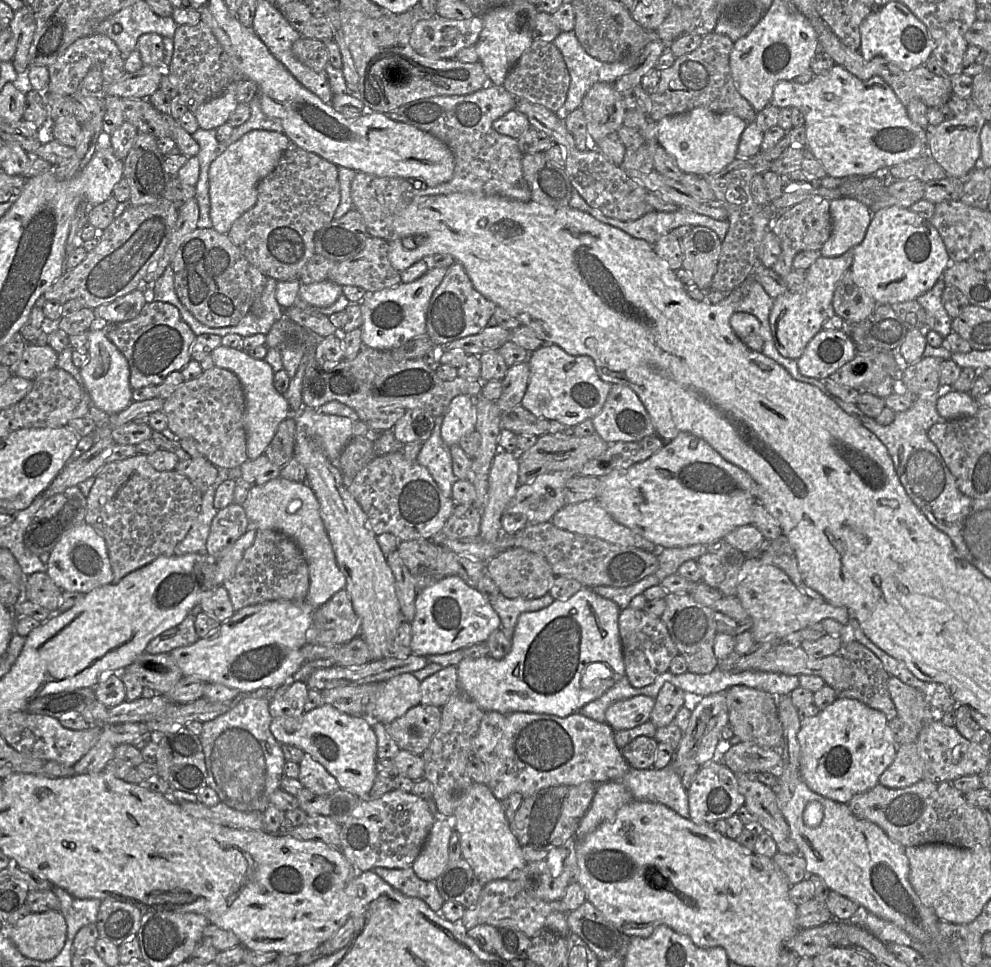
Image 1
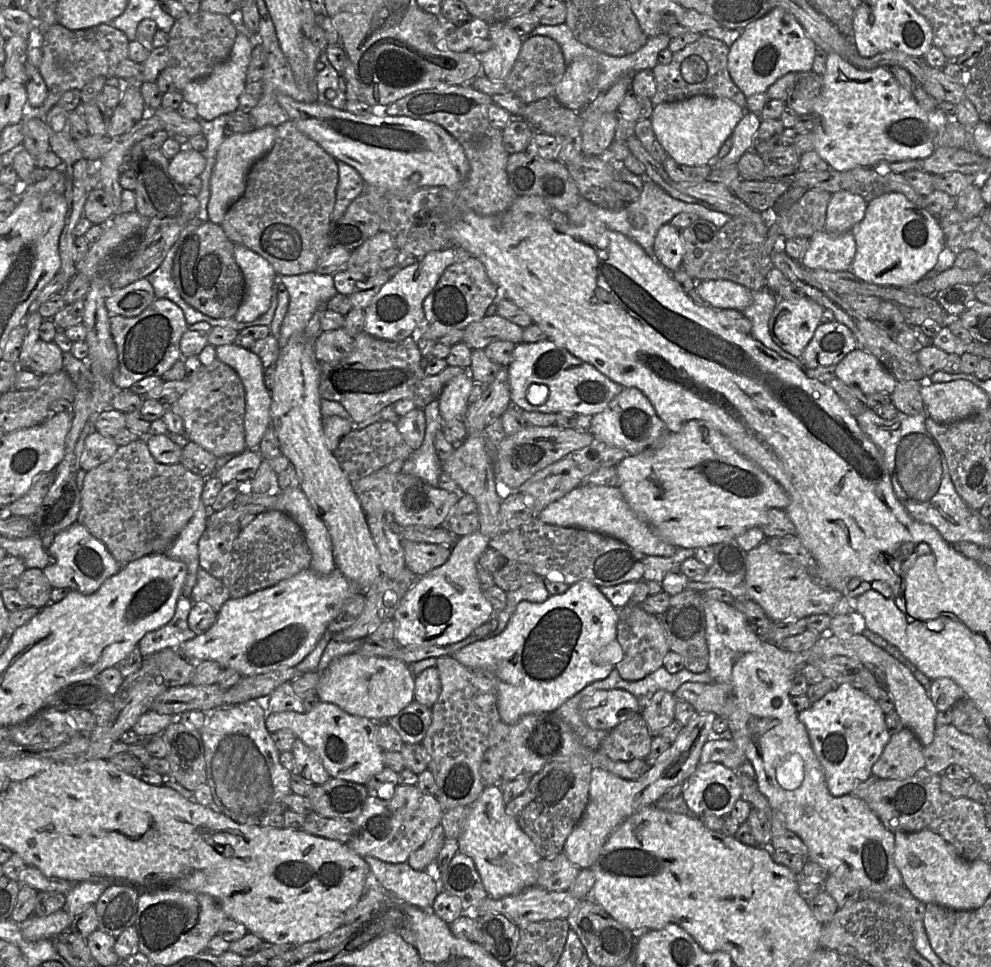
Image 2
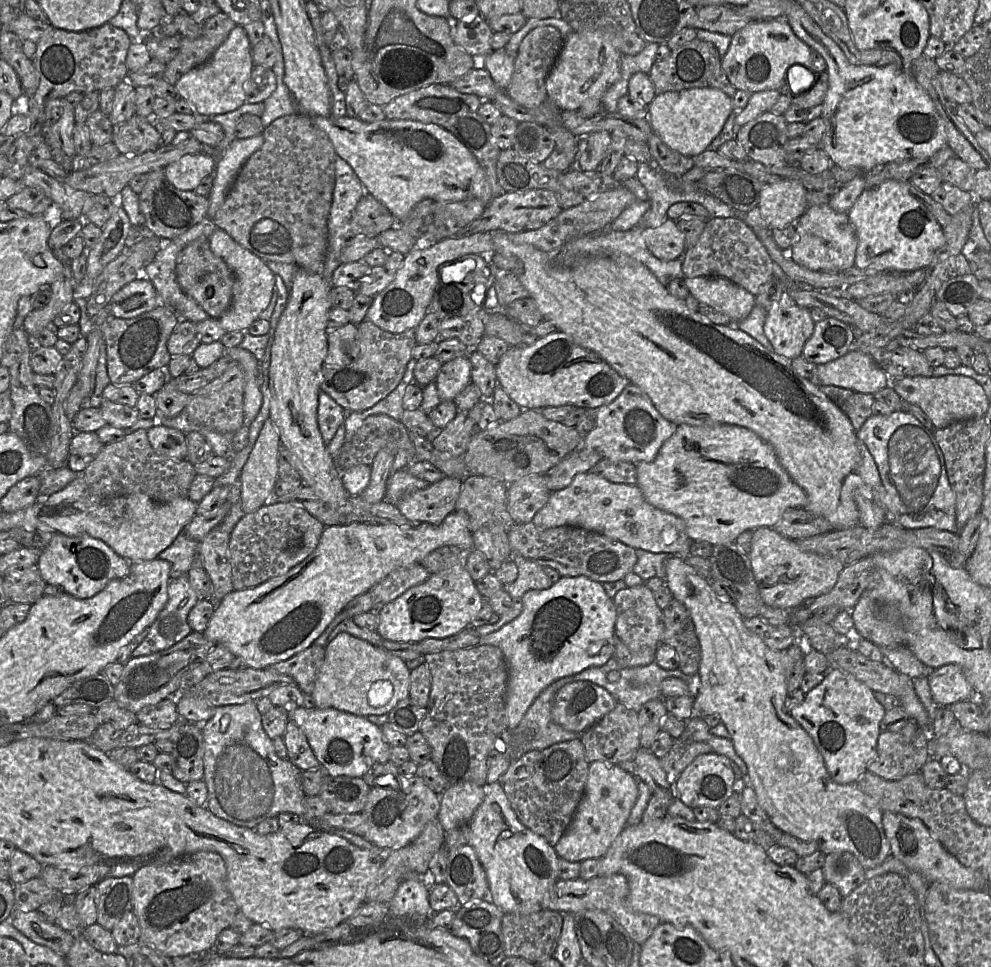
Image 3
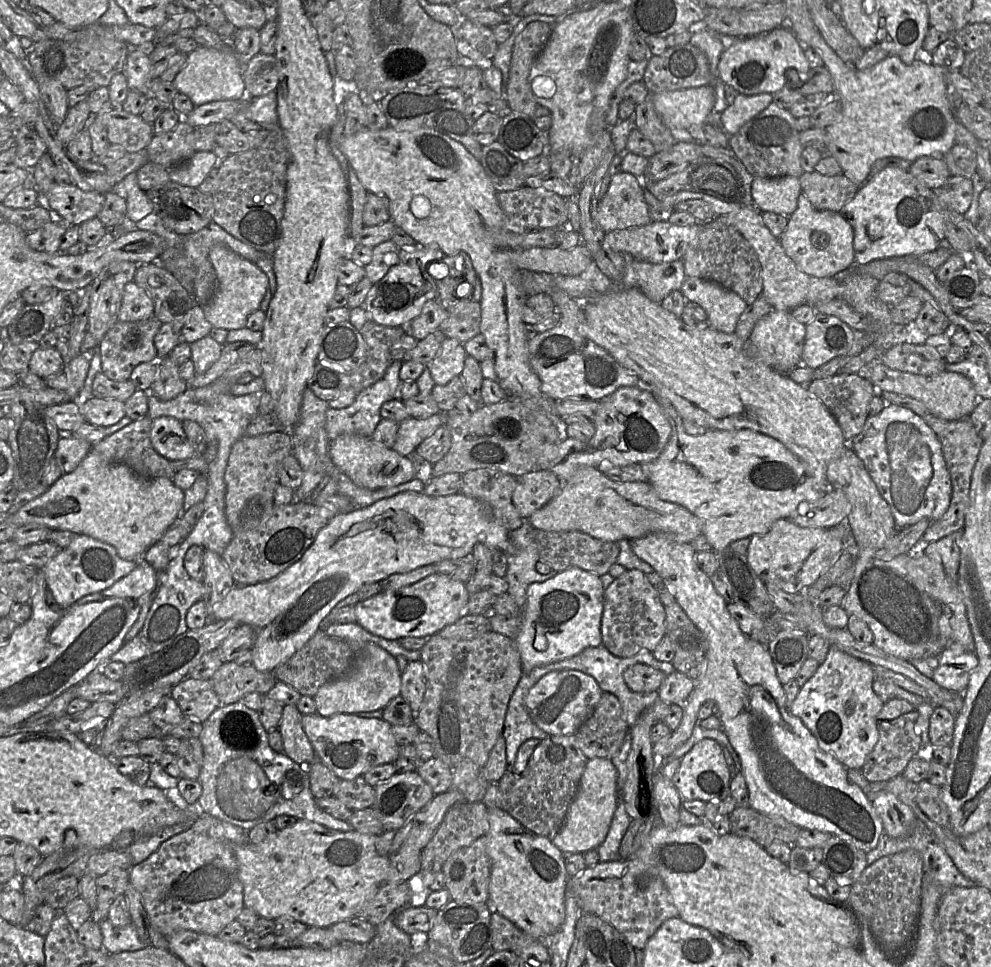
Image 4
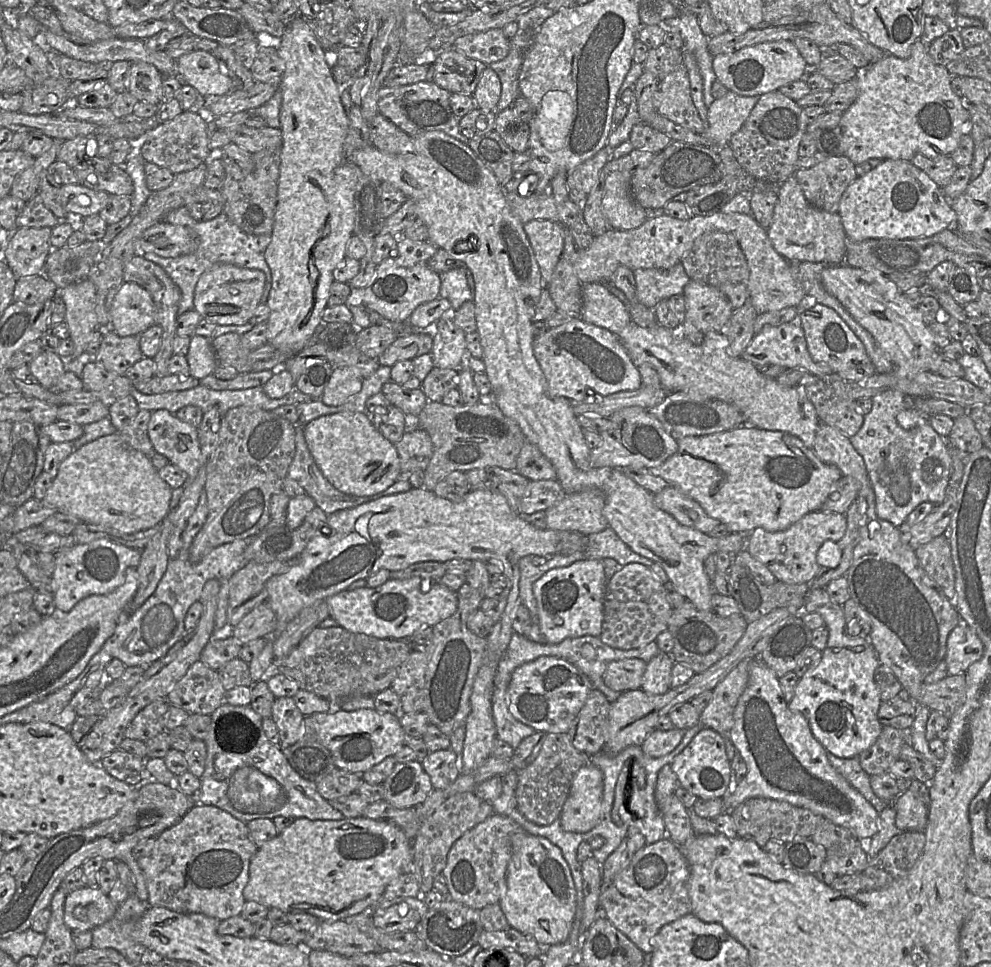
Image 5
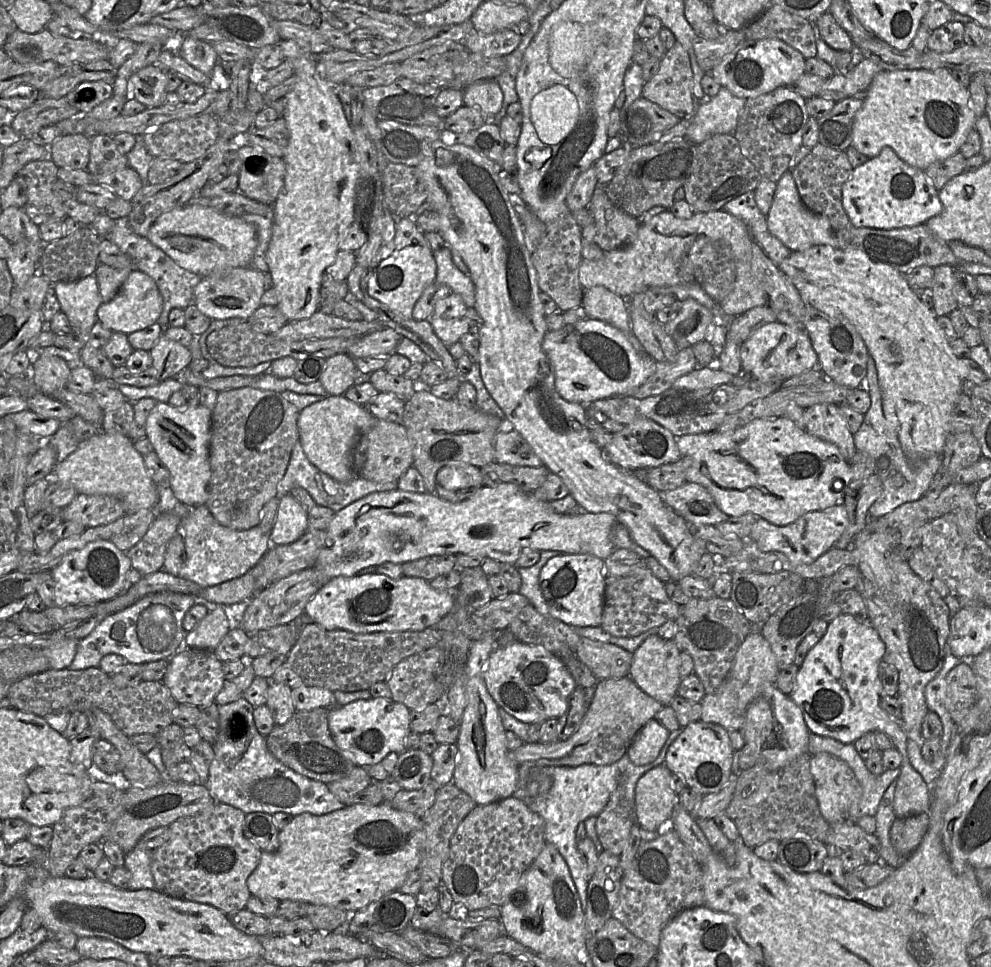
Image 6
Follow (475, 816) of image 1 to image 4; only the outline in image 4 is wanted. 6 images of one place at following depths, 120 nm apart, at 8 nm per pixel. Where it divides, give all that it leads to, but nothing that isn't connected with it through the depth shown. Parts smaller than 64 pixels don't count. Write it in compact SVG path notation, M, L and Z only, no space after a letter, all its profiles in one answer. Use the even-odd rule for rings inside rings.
M499 807L488 808L487 853L491 861L489 901L491 912L497 911L524 932L534 936L552 936L565 919L565 893L568 874L564 854L544 836L533 833Z

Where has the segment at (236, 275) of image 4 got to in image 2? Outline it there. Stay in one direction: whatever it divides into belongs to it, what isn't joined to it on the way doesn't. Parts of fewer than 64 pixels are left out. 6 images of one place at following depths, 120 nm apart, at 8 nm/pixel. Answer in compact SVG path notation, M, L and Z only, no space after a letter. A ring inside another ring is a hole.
M234 244L234 257L245 279L245 298L234 319L251 322L269 310L277 274L266 259L241 244Z

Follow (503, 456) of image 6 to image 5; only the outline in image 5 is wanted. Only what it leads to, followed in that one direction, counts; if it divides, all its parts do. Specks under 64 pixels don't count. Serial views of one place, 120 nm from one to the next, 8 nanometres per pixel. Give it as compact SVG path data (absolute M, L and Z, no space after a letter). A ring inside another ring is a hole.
M529 442L523 445L517 457L514 471L530 481L557 479L557 473L552 463L542 454L537 446Z

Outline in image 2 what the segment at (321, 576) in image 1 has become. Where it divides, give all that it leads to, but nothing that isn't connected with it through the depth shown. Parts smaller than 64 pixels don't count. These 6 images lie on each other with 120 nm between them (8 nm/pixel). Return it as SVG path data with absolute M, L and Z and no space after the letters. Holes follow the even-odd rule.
M300 488L280 491L274 510L290 515L301 527L311 552L310 569L327 576L336 569L332 541L324 522Z

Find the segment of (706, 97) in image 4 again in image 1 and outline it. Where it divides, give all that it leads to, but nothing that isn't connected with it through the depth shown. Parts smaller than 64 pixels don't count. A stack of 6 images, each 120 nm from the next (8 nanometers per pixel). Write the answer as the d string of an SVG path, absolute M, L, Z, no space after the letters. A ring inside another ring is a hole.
M704 107L666 116L657 122L658 143L675 160L683 173L705 176L718 172L737 157L741 134L747 122L732 114L720 114Z

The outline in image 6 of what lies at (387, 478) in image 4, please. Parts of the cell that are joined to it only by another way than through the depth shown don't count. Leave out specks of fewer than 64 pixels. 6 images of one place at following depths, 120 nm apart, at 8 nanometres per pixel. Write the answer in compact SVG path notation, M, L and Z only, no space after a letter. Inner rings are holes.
M327 395L300 411L299 440L307 458L318 470L339 482L349 482L358 476L352 463L357 439L377 420L366 406L349 401L344 395Z

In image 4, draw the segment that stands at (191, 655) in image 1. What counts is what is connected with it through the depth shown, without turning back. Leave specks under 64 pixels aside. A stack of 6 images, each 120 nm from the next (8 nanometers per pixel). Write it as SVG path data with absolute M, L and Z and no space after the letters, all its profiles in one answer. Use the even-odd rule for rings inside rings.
M423 492L400 493L370 506L332 516L297 562L268 581L254 585L236 584L218 605L210 621L232 619L239 624L252 626L256 640L251 648L251 664L259 672L273 672L320 630L323 620L341 600L358 592L364 585L381 582L390 575L409 572L441 560L461 560L472 553L477 543L503 554L514 552L510 532L492 517L482 501L461 493L444 497L430 497Z

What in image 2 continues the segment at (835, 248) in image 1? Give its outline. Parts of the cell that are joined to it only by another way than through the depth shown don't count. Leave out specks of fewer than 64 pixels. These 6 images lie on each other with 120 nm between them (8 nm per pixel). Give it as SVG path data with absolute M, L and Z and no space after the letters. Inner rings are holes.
M840 191L831 195L824 229L831 234L851 231L865 216L867 202L859 195Z

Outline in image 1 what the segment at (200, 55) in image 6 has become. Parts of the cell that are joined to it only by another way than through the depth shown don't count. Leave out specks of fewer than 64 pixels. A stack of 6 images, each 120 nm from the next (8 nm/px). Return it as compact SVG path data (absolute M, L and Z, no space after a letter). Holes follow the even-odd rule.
M233 82L220 96L201 104L194 111L193 114L200 128L204 130L216 129L228 121L238 104L236 83Z

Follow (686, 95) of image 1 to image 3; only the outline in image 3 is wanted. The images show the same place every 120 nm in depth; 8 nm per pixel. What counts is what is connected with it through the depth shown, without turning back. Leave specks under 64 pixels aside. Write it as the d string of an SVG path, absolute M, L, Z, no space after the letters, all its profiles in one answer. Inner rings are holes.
M695 38L685 43L672 50L667 58L653 63L649 76L656 95L692 88L717 88L732 98L737 89L730 83L723 71L721 60L717 48L710 42Z

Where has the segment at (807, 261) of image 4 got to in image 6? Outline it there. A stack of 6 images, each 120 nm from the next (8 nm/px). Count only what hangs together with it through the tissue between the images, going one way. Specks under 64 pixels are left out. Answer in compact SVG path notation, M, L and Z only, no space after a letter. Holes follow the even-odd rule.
M786 171L777 182L766 220L769 232L792 252L803 251L817 245L839 248L829 219L825 215L810 211L802 203L792 171Z

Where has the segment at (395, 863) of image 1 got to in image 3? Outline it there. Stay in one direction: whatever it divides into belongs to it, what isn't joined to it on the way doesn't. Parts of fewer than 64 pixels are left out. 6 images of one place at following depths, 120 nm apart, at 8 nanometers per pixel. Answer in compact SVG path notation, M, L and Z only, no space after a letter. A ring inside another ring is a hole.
M398 775L395 778L390 786L373 786L360 812L368 823L368 830L363 837L386 851L399 849L414 841L440 812L440 794L429 788L420 777Z

